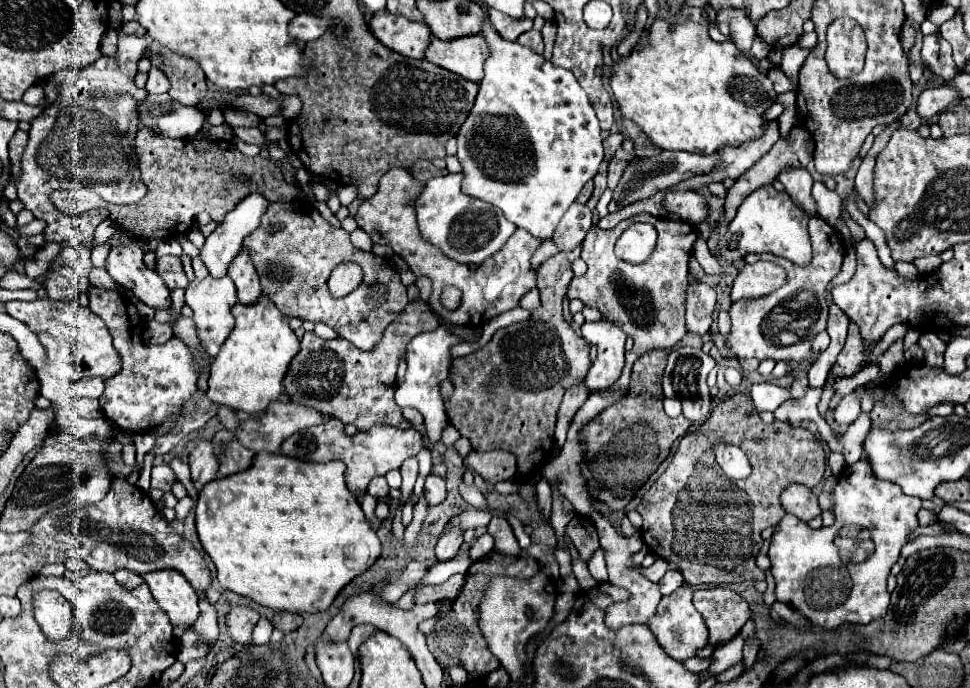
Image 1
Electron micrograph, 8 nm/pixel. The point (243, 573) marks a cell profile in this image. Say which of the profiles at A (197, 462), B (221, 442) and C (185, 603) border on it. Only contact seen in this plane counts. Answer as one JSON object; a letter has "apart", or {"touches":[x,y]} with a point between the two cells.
{"A":{"touches":[206,484]},"B":{"touches":[239,471]},"C":"apart"}

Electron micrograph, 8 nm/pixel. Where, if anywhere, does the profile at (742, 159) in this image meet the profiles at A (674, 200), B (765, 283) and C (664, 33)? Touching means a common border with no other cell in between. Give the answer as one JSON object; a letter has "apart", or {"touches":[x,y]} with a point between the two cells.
{"A":{"touches":[683,189]},"B":"apart","C":{"touches":[744,141]}}

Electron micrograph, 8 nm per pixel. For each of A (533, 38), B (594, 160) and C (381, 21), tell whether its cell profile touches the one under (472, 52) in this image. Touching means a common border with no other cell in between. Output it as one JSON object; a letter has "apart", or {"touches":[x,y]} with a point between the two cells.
{"A":"apart","B":{"touches":[486,57]},"C":{"touches":[426,47]}}

